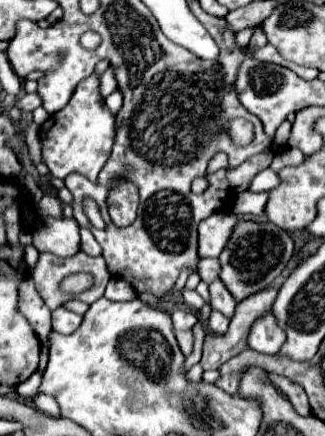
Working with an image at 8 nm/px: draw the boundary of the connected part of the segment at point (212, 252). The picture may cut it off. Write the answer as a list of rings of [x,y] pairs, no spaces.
[[[230,211],[214,213],[198,225],[198,253],[202,257],[218,257],[236,227],[236,215]]]

